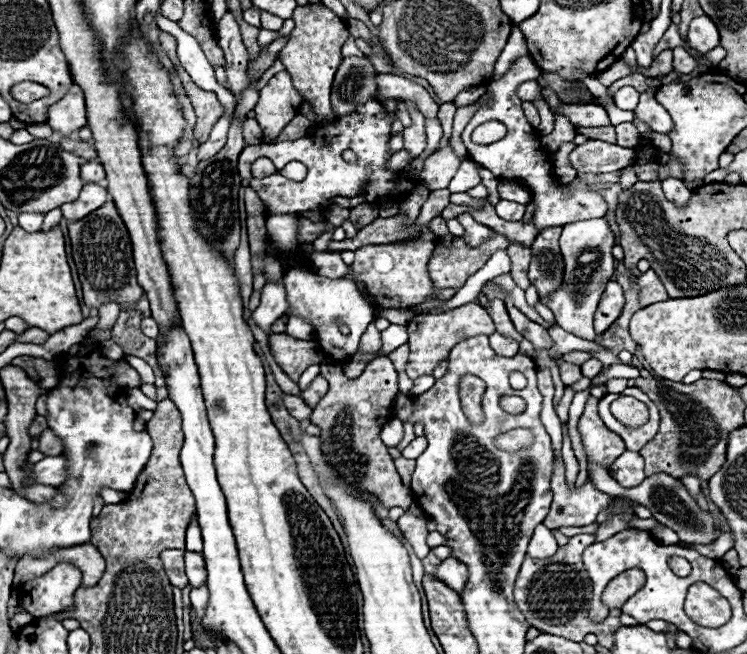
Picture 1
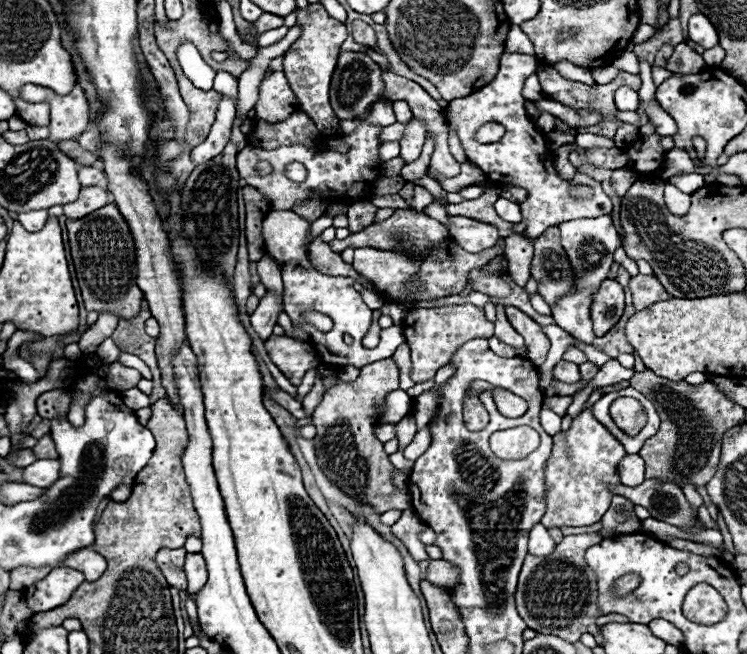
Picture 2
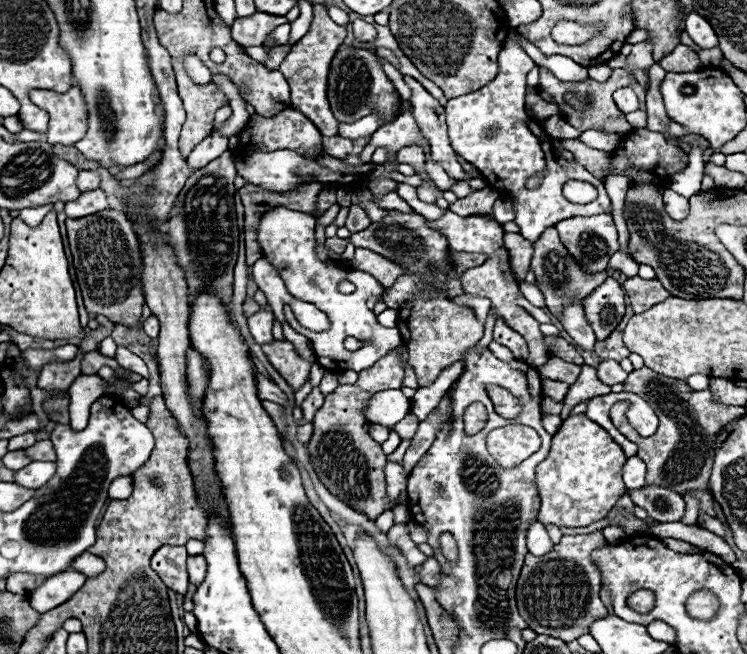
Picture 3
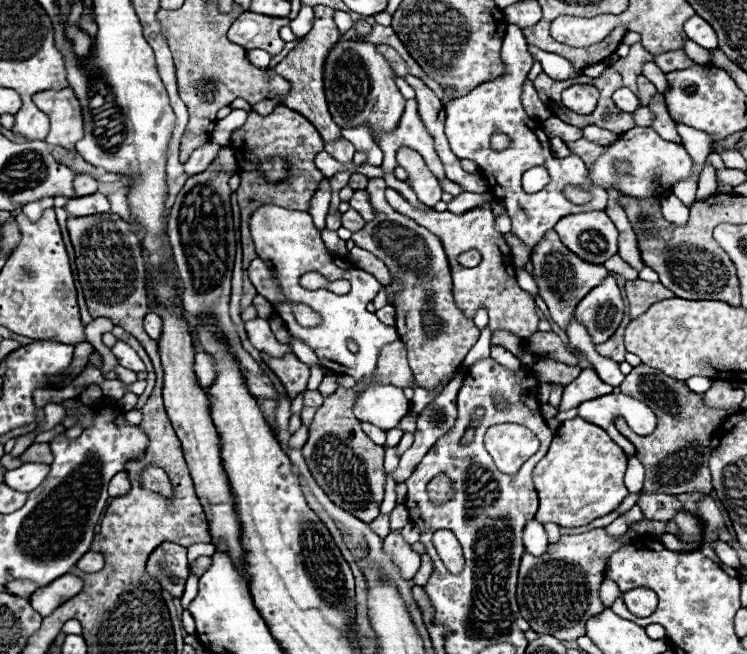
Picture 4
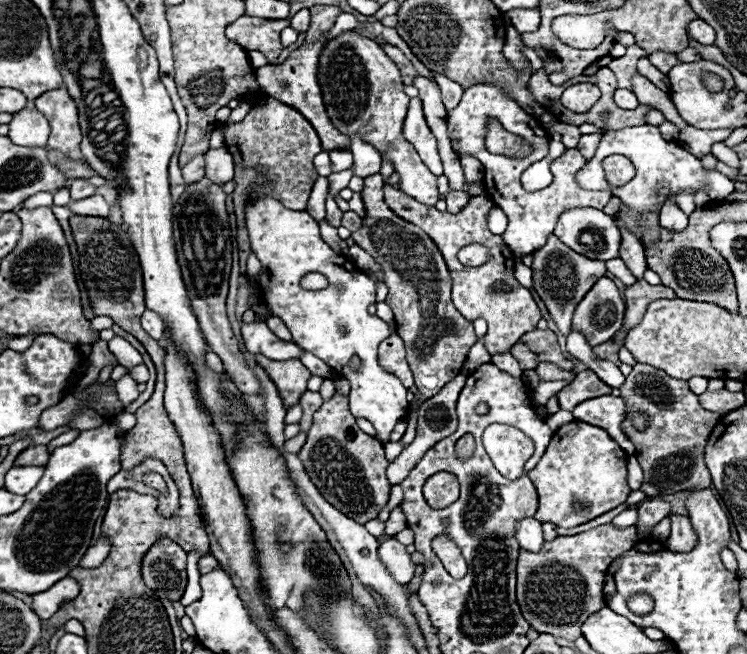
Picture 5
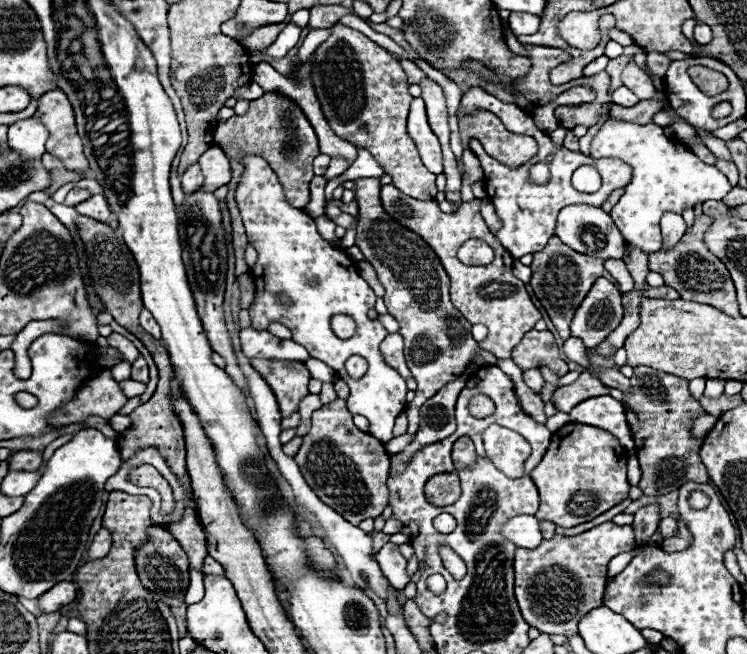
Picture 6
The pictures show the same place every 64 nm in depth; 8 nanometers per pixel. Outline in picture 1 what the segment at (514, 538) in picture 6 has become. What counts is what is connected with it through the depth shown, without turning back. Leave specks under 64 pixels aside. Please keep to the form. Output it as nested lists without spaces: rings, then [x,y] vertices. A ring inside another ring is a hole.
[[[538,524],[534,528],[534,534],[532,534],[532,540],[528,544],[528,556],[530,558],[550,558],[554,556],[558,550],[558,544],[550,532],[550,528],[546,528],[544,524]]]

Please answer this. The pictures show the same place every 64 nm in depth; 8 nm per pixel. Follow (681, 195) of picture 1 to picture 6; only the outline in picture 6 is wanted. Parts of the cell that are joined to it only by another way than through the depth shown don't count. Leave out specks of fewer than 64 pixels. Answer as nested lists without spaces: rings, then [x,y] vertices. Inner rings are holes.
[[[664,214],[662,216],[662,248],[664,250],[670,250],[674,248],[680,238],[684,236],[686,232],[686,224],[682,220],[682,216],[676,216],[676,214]]]

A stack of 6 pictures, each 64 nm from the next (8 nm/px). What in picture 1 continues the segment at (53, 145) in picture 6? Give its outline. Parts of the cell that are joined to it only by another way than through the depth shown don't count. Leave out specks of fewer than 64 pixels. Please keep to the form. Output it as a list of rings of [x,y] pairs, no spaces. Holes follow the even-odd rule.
[[[20,82],[12,88],[12,96],[18,100],[18,102],[24,102],[24,104],[30,104],[34,100],[40,100],[40,98],[46,98],[50,94],[48,88],[36,84],[36,82]],[[72,86],[64,98],[50,106],[50,126],[62,136],[70,136],[86,126],[86,106],[80,86]]]

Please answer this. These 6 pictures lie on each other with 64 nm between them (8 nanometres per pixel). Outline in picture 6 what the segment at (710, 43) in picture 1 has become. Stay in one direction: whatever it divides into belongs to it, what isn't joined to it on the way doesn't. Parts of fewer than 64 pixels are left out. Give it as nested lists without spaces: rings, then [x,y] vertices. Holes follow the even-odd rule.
[[[696,22],[696,28],[694,28],[694,40],[698,44],[708,44],[708,40],[712,40],[712,30],[708,24],[702,24],[702,22]]]

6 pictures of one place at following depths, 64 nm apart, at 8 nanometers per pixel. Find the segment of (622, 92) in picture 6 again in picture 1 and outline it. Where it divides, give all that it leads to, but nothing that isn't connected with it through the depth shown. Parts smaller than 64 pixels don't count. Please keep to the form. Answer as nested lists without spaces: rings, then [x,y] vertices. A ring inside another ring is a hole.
[[[622,86],[614,94],[614,104],[620,110],[634,110],[638,106],[638,96],[640,96],[640,92],[636,92],[632,86]]]

